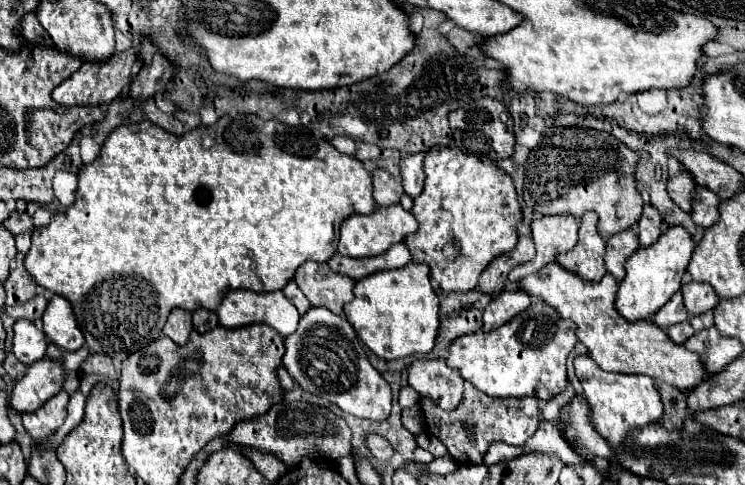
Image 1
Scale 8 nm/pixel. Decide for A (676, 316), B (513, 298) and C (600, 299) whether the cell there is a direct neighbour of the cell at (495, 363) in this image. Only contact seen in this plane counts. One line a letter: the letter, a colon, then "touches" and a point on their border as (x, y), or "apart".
A: apart
B: touches (507, 321)
C: touches (562, 317)

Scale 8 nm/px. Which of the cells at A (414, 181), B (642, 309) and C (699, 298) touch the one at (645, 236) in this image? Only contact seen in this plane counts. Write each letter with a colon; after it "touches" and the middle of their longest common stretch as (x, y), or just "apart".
A: apart
B: touches (652, 244)
C: apart

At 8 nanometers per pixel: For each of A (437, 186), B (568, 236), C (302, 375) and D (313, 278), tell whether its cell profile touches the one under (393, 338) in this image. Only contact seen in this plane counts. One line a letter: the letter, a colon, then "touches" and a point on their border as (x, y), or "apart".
A: touches (424, 263)
B: apart
C: touches (354, 330)
D: touches (350, 300)

